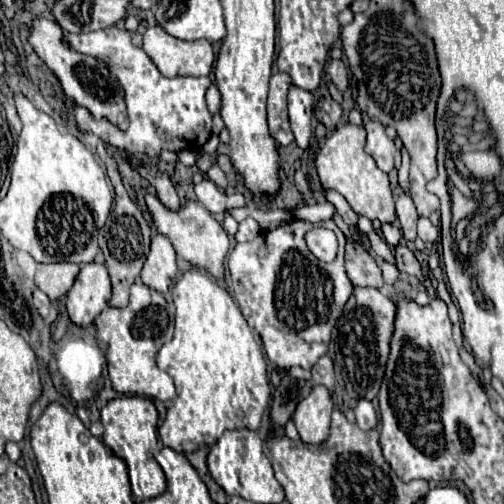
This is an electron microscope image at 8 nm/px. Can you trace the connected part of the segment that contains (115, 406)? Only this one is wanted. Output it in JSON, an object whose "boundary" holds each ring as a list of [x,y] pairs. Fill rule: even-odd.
{"boundary":[[[121,396],[109,400],[101,410],[101,422],[105,428],[103,442],[127,464],[133,496],[139,500],[149,500],[163,494],[167,488],[165,474],[153,458],[153,442],[157,436],[157,408],[153,400],[143,396]]]}

